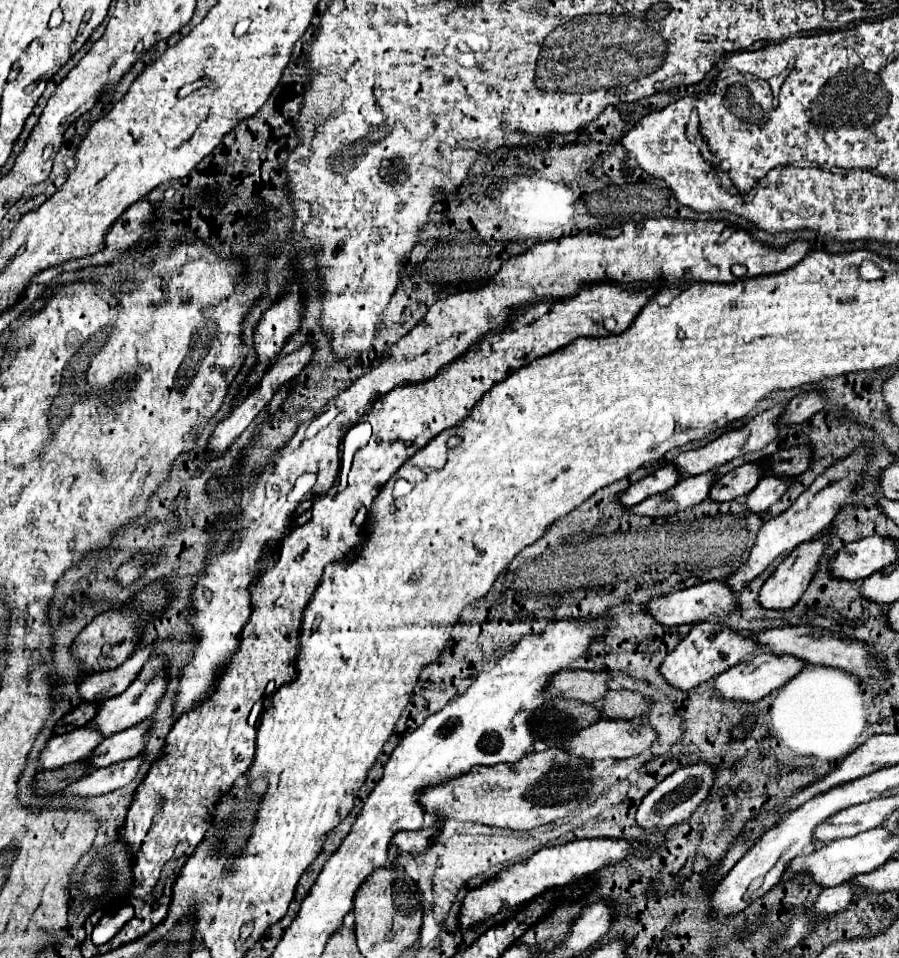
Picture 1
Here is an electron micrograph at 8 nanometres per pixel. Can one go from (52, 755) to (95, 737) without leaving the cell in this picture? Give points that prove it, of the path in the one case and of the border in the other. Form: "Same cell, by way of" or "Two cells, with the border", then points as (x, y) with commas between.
Same cell, by way of (73, 745)

